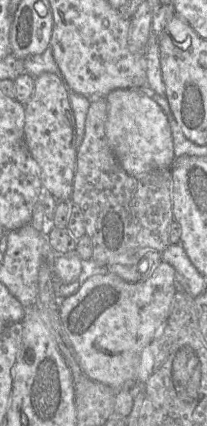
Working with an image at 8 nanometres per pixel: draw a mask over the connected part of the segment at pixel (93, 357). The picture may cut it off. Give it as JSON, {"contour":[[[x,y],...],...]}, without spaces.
{"contour":[[[162,260],[142,282],[130,283],[108,271],[97,272],[76,293],[60,299],[60,318],[85,375],[115,390],[132,387],[140,354],[167,321],[176,291],[176,271]]]}

